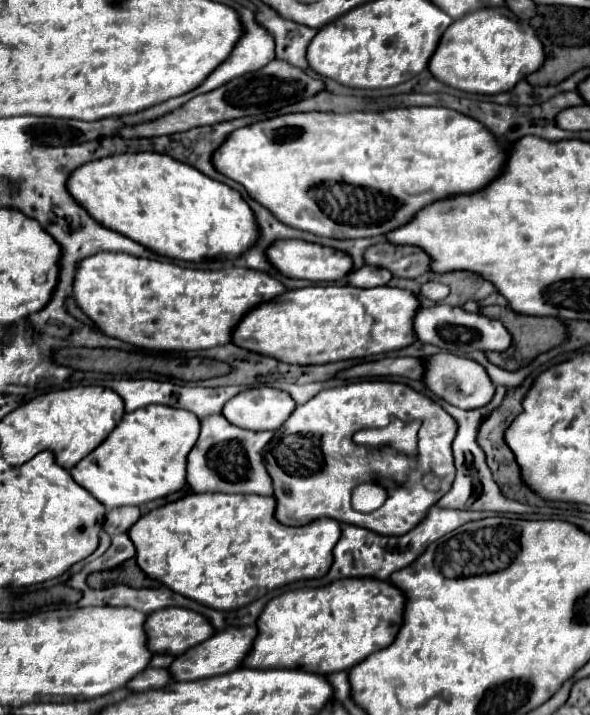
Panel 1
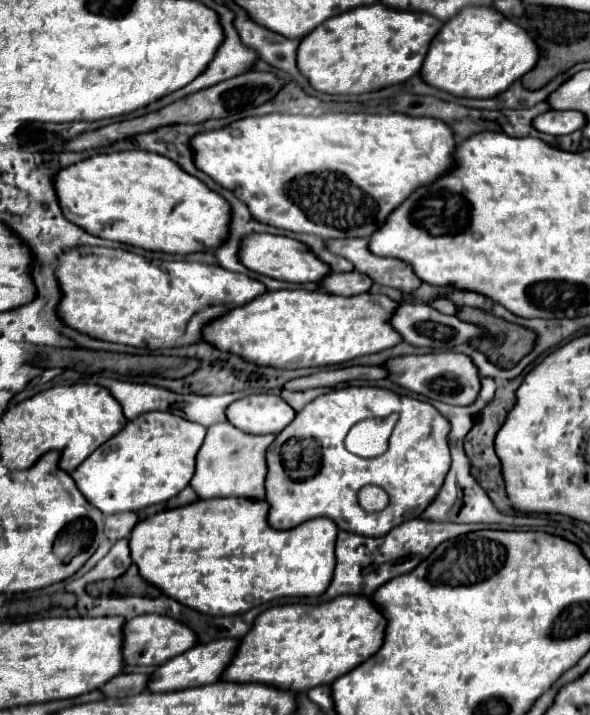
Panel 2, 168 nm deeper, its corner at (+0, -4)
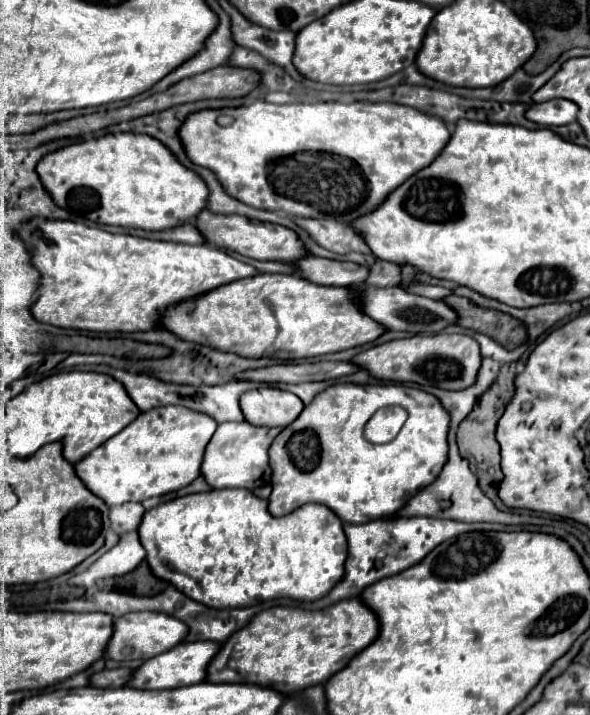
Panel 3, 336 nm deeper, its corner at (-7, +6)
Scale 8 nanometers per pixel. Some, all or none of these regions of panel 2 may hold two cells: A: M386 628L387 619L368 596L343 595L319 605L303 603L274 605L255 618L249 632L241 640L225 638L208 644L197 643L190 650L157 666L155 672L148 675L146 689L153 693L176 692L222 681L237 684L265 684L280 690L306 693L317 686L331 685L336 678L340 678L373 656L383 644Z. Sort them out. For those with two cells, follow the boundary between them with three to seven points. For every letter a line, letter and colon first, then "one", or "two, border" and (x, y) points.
A: two, border (238, 641), (232, 657), (220, 674), (220, 680)

